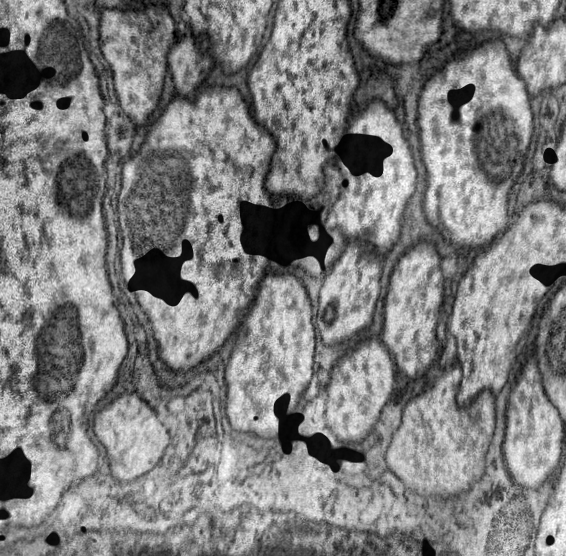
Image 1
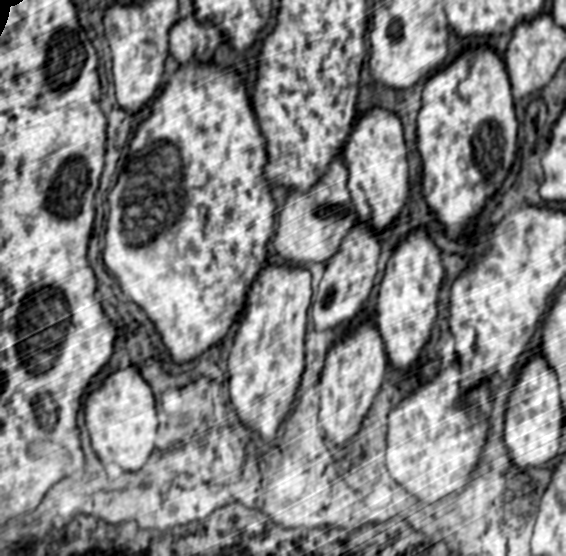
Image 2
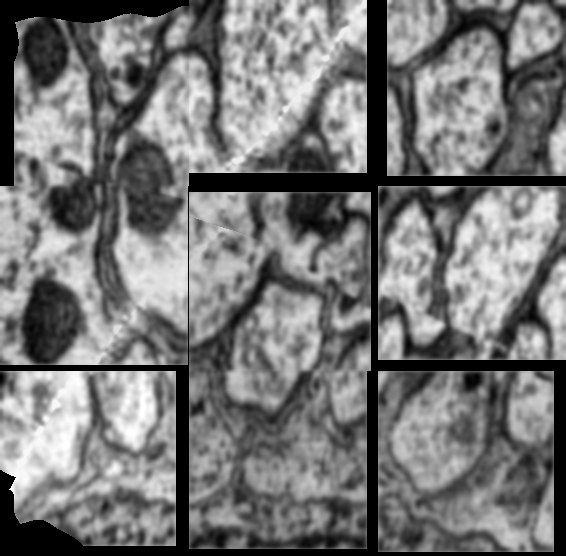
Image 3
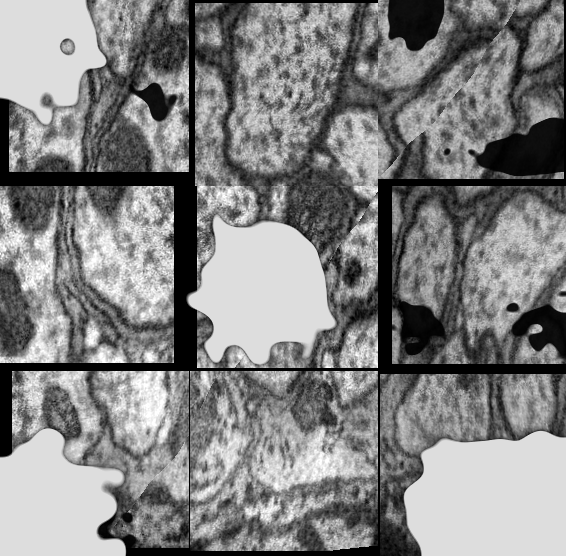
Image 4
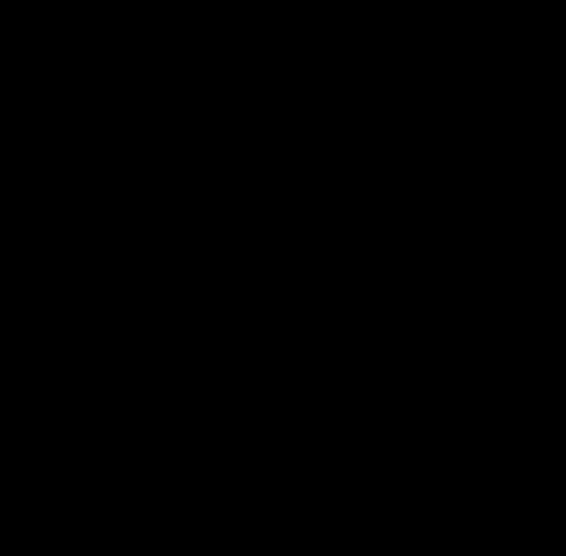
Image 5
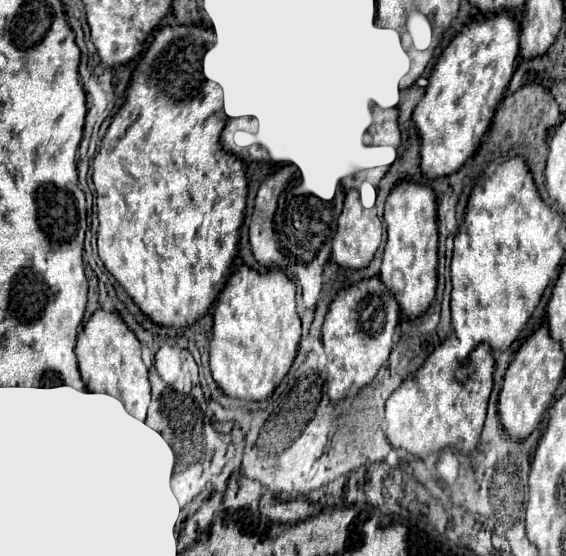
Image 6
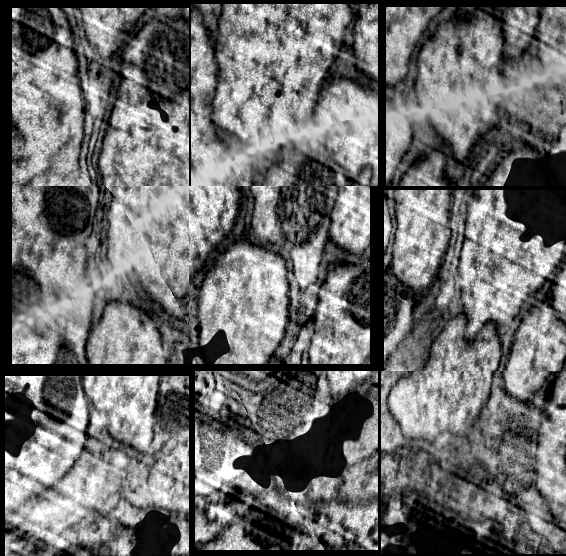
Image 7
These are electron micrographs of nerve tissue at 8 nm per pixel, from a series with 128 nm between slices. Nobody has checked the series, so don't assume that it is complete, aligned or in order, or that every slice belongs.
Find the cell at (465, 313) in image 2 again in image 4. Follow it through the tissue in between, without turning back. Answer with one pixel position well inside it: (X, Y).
(507, 270)

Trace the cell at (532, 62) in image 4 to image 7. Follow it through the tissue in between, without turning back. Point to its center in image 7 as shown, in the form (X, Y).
(521, 18)

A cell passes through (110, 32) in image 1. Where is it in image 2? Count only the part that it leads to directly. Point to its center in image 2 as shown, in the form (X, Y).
(139, 35)

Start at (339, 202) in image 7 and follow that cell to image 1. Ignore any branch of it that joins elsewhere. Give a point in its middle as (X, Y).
(347, 304)

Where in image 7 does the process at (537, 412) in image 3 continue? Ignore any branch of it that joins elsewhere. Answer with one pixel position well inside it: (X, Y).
(541, 344)

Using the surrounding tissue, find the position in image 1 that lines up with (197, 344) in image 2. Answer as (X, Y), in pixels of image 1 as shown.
(189, 349)

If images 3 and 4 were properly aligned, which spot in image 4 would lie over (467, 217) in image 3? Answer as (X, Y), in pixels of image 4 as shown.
(487, 235)

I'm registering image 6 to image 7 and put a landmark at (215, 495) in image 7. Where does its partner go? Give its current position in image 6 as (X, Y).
(193, 494)

